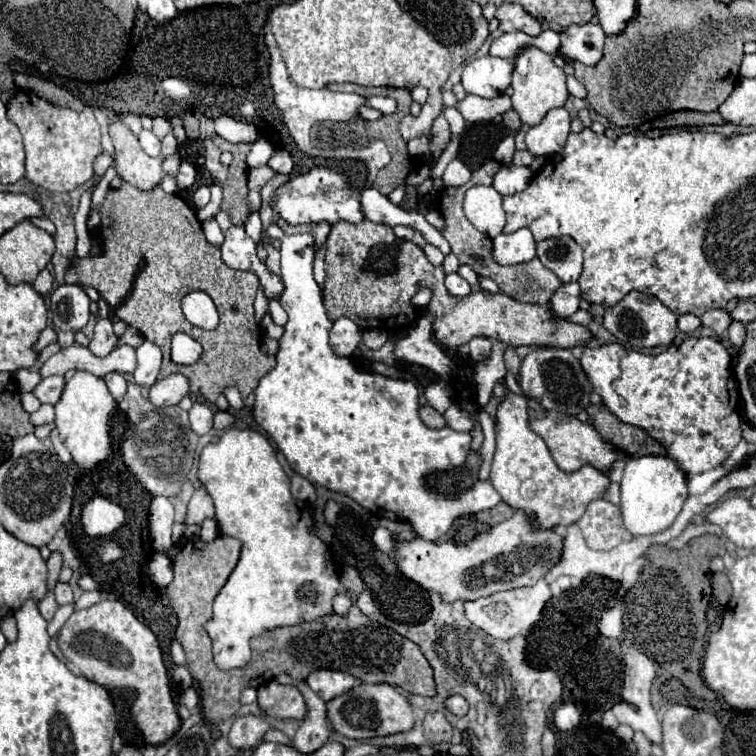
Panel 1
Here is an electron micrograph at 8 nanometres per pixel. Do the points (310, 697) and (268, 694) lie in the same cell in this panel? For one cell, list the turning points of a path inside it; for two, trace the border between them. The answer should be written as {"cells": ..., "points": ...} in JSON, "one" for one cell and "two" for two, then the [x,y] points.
{"cells":"two","points":[[276,680],[283,685],[297,687],[303,694],[308,711],[302,720]]}

